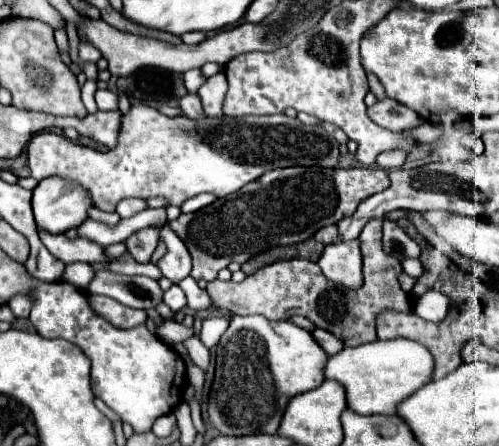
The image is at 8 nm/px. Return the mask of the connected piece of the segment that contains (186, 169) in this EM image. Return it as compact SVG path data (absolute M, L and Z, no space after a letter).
M133 103L131 105L131 111L127 115L123 115L123 127L121 127L121 135L119 135L119 143L115 149L111 151L95 151L91 147L85 147L85 145L79 145L67 137L61 137L61 135L53 135L53 133L37 133L29 145L27 145L27 155L29 155L29 169L31 169L31 177L35 177L37 181L43 181L47 177L63 177L63 179L69 179L77 185L81 185L95 207L99 207L101 211L107 211L107 213L113 213L117 203L123 201L123 199L129 199L129 197L139 197L139 199L149 199L149 197L165 197L171 205L183 205L187 199L199 195L199 193L211 193L215 197L227 197L235 191L239 191L243 185L259 179L265 171L271 171L271 169L277 169L277 167L289 167L289 165L319 165L319 167L337 167L339 163L339 145L335 141L333 135L329 135L321 125L303 125L299 119L291 119L287 115L267 115L267 117L245 117L245 119L229 119L229 117L221 117L221 119L197 119L197 121L191 121L187 117L167 117L159 111L155 111L153 107L149 105L143 105L143 103Z

